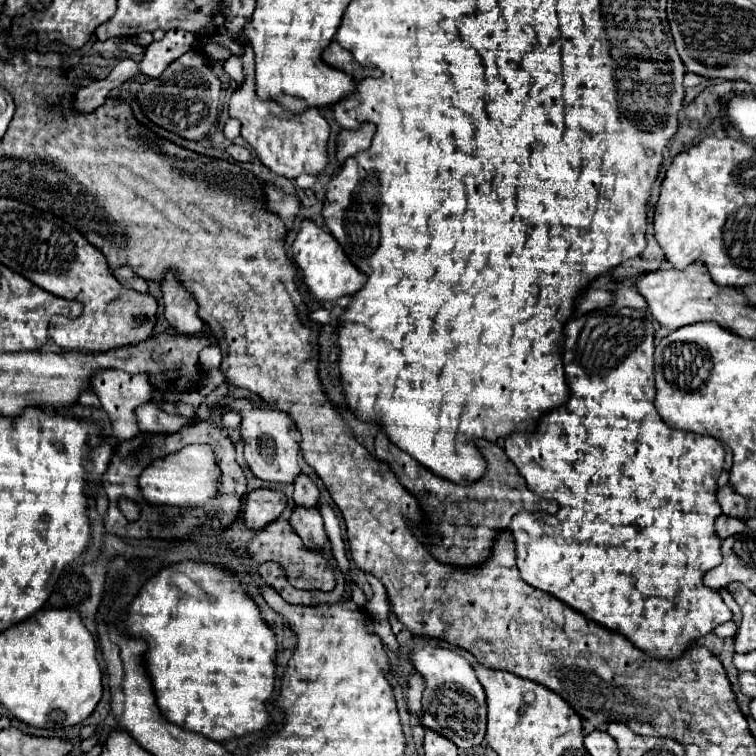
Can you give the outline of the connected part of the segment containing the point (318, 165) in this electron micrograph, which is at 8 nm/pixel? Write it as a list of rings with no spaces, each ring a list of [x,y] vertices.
[[[249,45],[243,55],[245,83],[241,89],[237,89],[231,95],[231,101],[229,101],[229,115],[243,123],[241,137],[251,147],[251,151],[259,157],[259,161],[277,175],[283,175],[287,179],[295,179],[301,173],[319,175],[329,163],[329,157],[327,157],[329,125],[327,121],[317,109],[307,109],[301,115],[291,115],[285,109],[281,109],[279,103],[259,99],[255,93],[253,69],[255,69],[255,55]]]

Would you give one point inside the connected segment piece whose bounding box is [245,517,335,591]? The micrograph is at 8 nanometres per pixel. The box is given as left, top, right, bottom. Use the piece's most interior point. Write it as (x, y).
(277, 542)

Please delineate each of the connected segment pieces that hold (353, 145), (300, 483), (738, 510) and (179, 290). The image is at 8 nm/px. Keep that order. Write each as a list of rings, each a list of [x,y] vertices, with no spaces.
[[[363,123],[357,131],[341,131],[337,137],[339,163],[345,163],[345,159],[353,157],[355,153],[369,149],[373,135],[375,135],[375,125],[371,123]]]
[[[299,475],[293,485],[295,485],[295,493],[293,493],[295,505],[303,505],[303,507],[317,507],[319,505],[319,489],[315,483],[311,483],[309,477]]]
[[[729,483],[717,491],[717,499],[719,499],[719,505],[721,505],[725,515],[729,515],[729,517],[745,517],[745,513],[747,513],[745,501],[747,499],[737,495],[737,491],[733,491],[733,487]]]
[[[165,271],[161,293],[165,303],[165,319],[175,333],[187,335],[203,329],[203,321],[197,317],[197,301],[185,287],[181,287],[181,279],[175,271]]]

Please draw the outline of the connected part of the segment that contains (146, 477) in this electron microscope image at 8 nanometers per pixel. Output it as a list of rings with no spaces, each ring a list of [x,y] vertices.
[[[189,445],[185,449],[181,449],[177,455],[169,455],[165,459],[157,459],[153,461],[139,477],[139,487],[141,487],[141,493],[143,497],[149,501],[149,503],[155,503],[155,505],[163,505],[163,503],[169,503],[169,505],[185,505],[185,503],[205,503],[209,501],[211,497],[215,497],[215,483],[219,479],[219,471],[217,471],[217,465],[213,463],[213,451],[207,451],[205,445]]]

